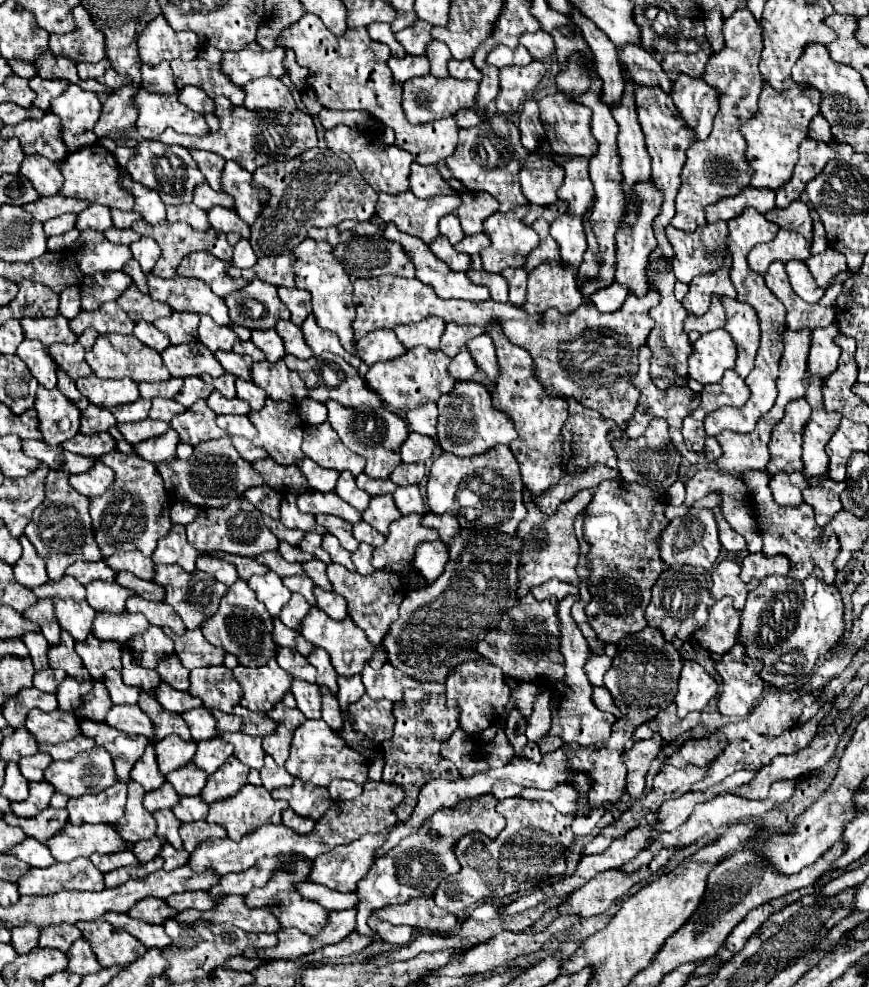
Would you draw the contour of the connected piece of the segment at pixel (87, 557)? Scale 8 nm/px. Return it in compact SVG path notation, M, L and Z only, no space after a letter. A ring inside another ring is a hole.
M49 471L45 479L45 501L33 511L29 525L25 527L27 539L33 543L37 553L47 563L47 575L53 581L59 581L65 575L65 569L75 561L101 561L101 551L95 543L91 517L87 511L89 499L77 493L69 481L69 473L65 471Z

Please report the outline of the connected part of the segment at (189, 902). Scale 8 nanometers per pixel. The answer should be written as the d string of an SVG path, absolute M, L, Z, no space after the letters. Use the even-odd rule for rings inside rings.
M185 891L185 893L169 897L167 903L171 907L175 907L177 911L185 911L185 909L209 911L217 905L217 901L213 901L213 897L209 897L209 891Z

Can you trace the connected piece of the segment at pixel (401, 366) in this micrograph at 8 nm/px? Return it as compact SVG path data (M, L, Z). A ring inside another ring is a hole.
M417 347L417 349L409 349L405 355L393 361L371 365L369 371L365 373L365 379L367 379L367 387L371 391L377 391L383 403L397 409L395 413L405 415L407 411L417 409L417 405L423 405L425 401L437 401L443 393L449 393L453 389L455 379L447 371L449 363L451 359L439 349L433 351L433 349Z

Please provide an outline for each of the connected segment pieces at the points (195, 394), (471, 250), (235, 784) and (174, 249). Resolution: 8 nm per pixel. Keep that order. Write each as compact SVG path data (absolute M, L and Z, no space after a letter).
M185 377L185 383L181 387L181 391L177 393L175 401L181 403L183 407L191 407L195 401L199 399L207 399L213 391L213 385L205 383L203 379L199 377Z
M477 233L477 235L467 235L463 241L459 241L455 245L455 249L461 251L461 253L467 253L467 255L475 255L475 253L479 253L481 249L485 249L489 245L491 245L489 237L485 233Z
M229 757L229 761L221 765L221 769L209 775L205 789L201 791L201 799L205 803L215 803L225 797L231 797L243 785L247 785L247 775L249 775L249 767L241 765L237 757Z
M135 221L131 229L137 231L139 235L151 237L151 239L155 239L159 243L159 247L161 247L161 259L153 267L153 273L159 275L159 277L173 277L175 271L177 271L177 267L179 267L179 263L181 263L181 259L187 257L193 251L209 251L211 255L215 255L215 257L219 257L223 261L231 261L231 255L233 255L233 247L227 243L225 233L217 233L215 229L199 233L195 229L189 229L189 225L185 225L185 223L167 223L167 221L157 223L157 225L149 225L147 221Z

